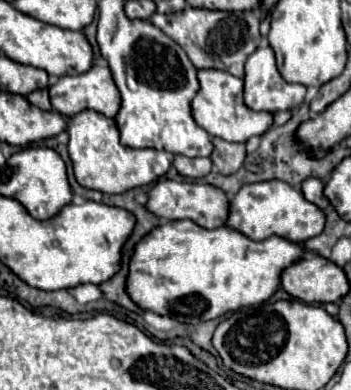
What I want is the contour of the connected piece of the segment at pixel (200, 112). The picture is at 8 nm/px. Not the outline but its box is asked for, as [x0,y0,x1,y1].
[192,70,272,142]

